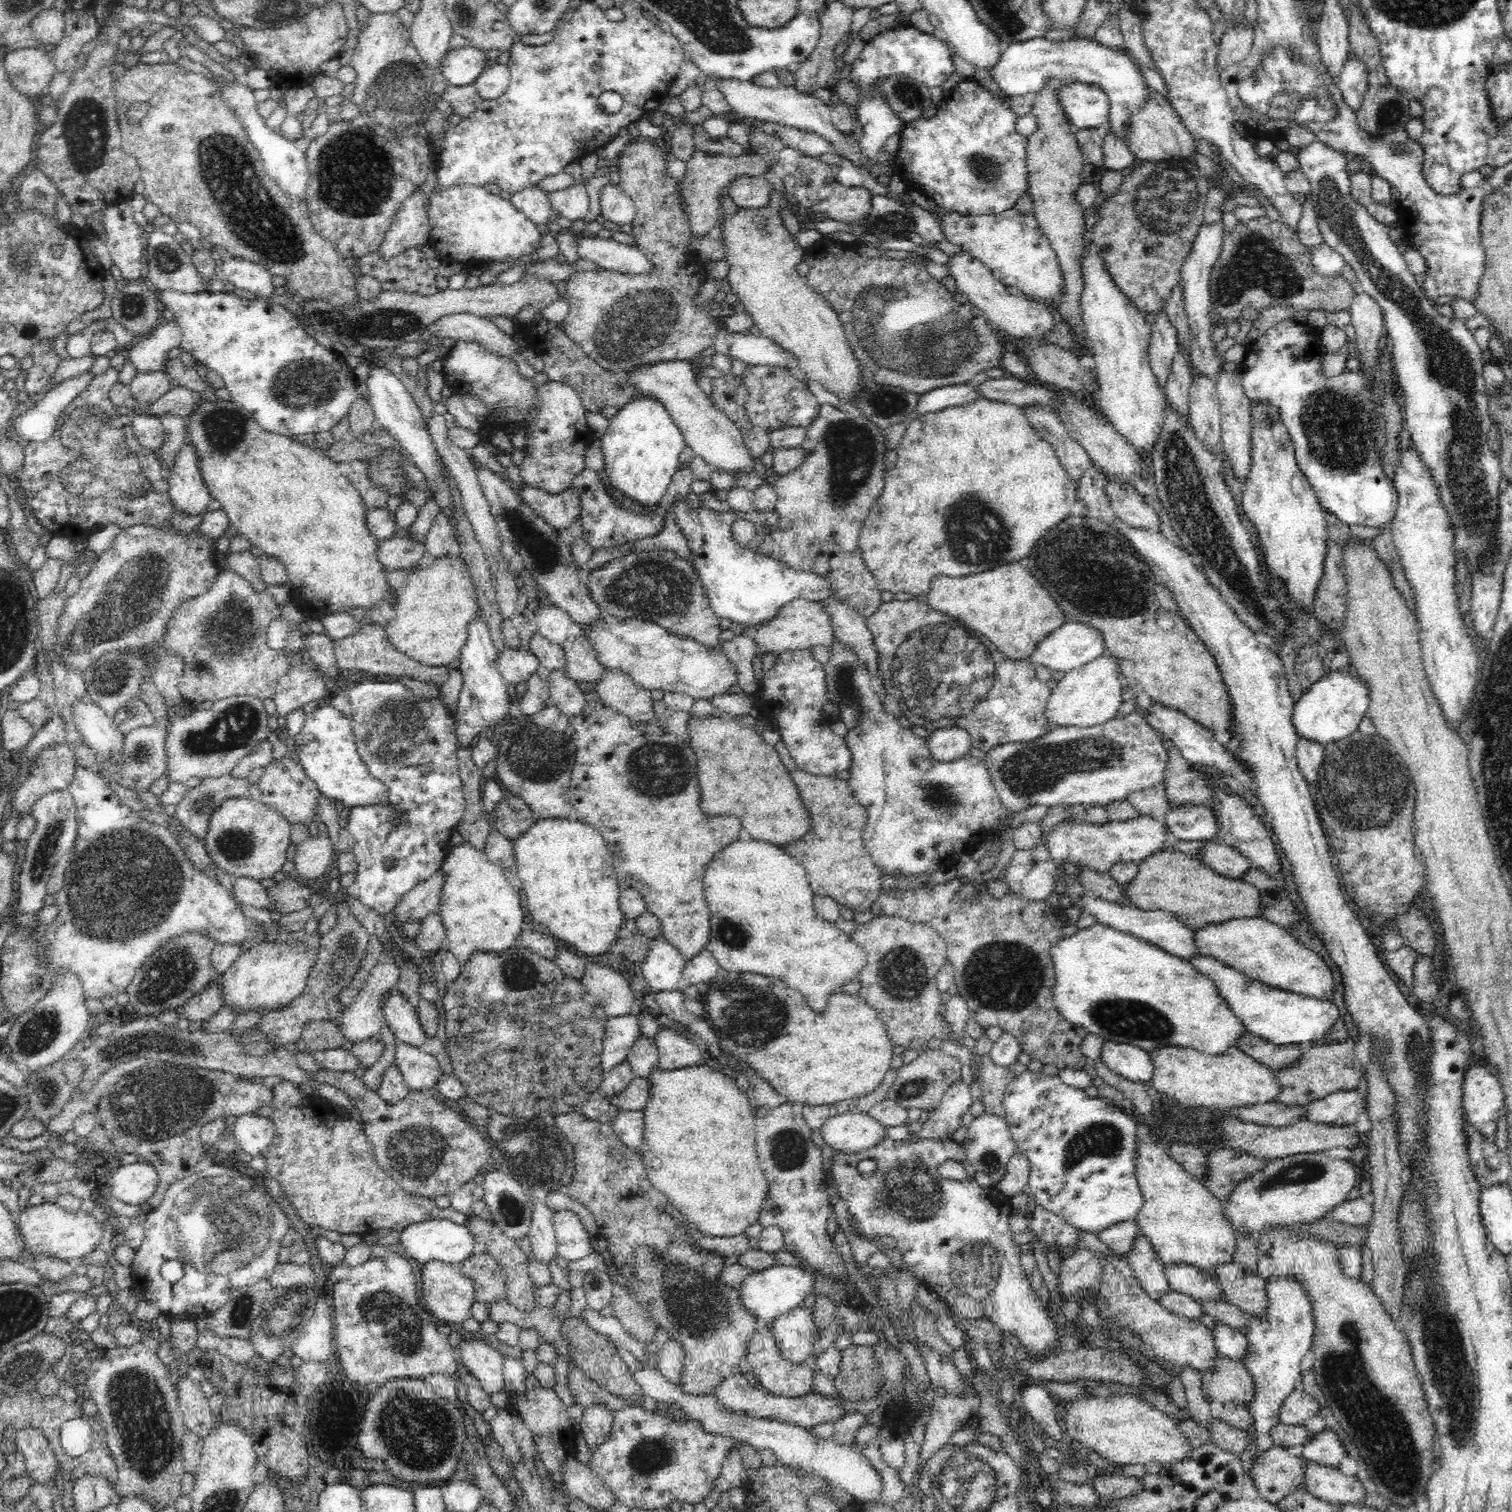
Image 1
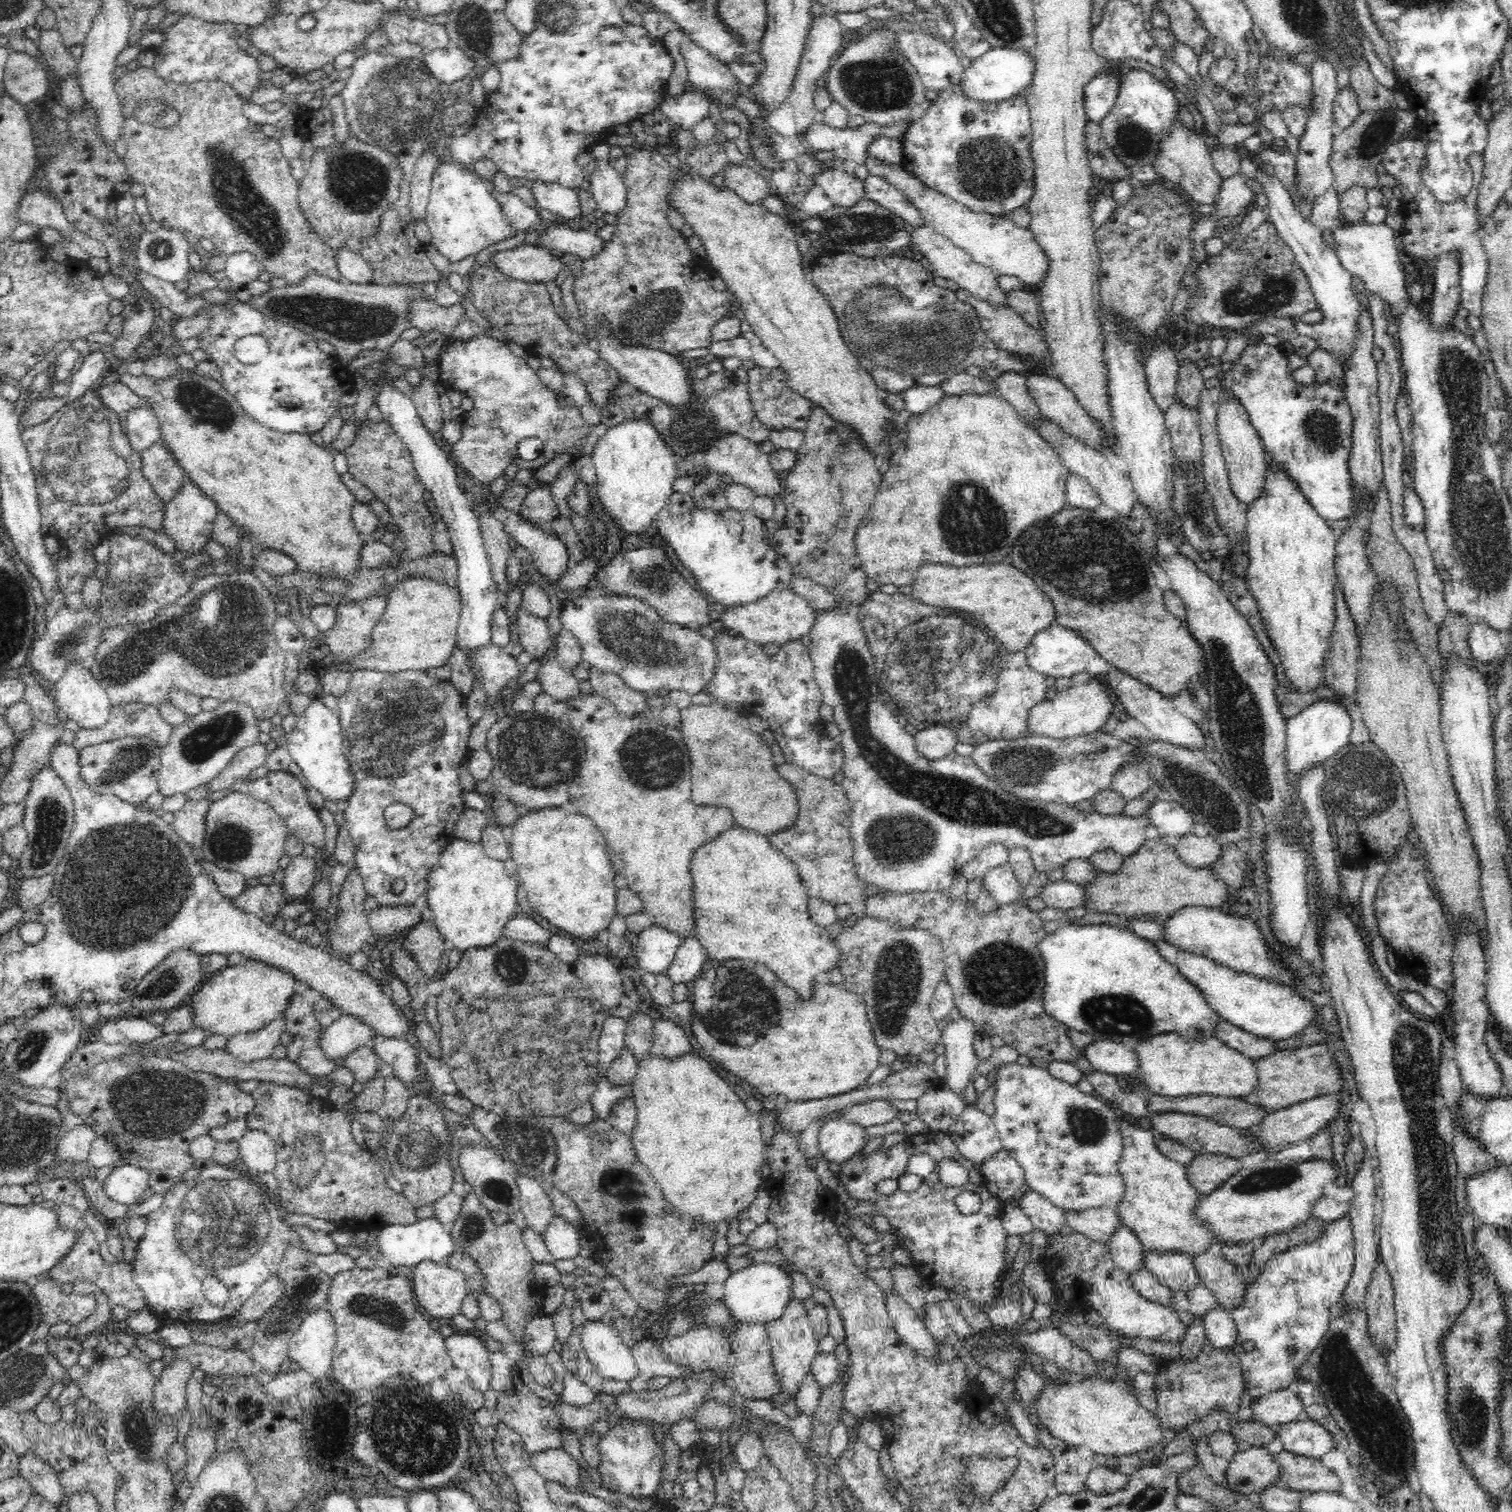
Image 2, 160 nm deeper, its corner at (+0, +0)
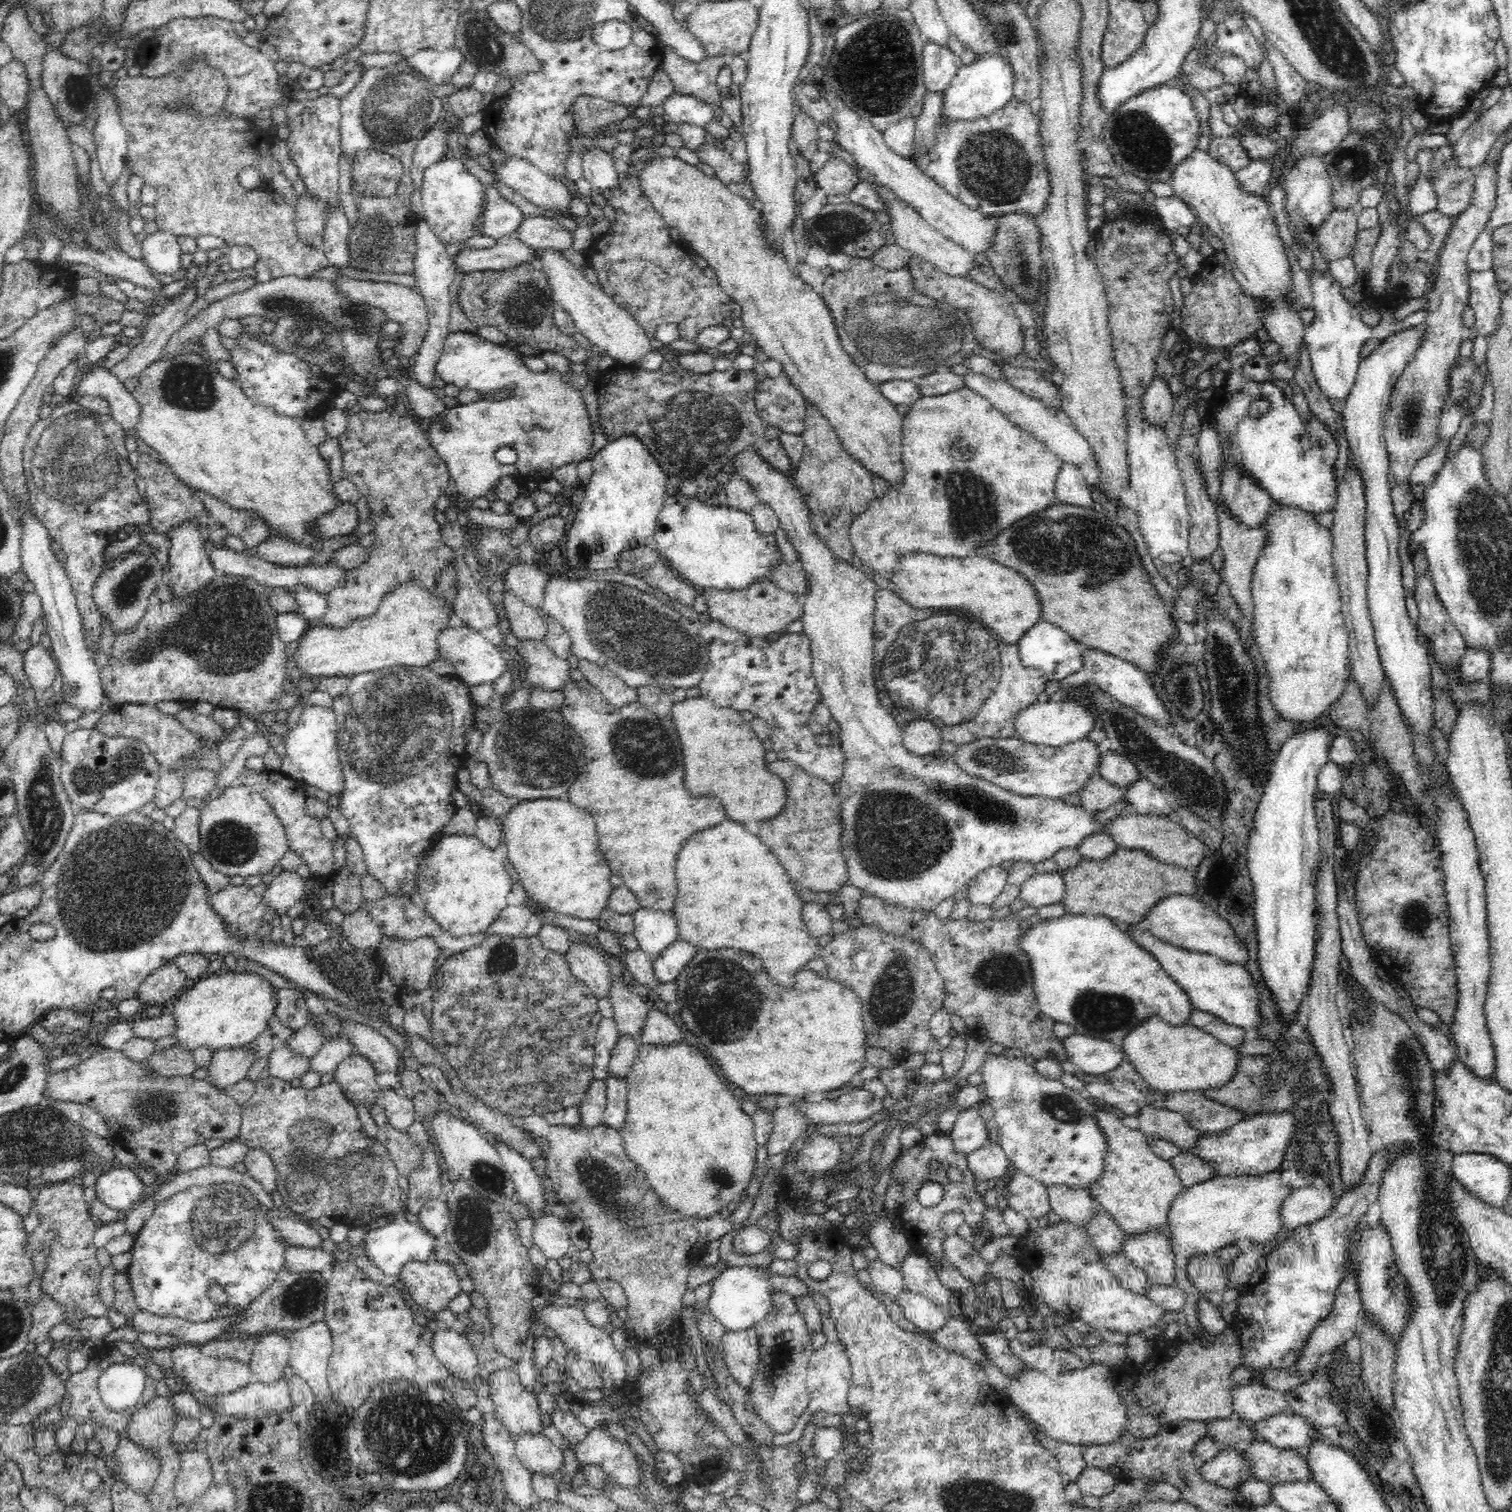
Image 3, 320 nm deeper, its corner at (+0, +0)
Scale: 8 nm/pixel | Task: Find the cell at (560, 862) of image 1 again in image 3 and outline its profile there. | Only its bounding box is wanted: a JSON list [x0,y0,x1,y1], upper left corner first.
[501,799,614,920]

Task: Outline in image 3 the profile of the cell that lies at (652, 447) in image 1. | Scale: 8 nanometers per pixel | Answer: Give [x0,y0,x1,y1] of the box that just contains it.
[565,434,668,570]

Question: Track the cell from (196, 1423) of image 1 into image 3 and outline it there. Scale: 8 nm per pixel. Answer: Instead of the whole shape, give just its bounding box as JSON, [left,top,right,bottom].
[174,1450,213,1508]

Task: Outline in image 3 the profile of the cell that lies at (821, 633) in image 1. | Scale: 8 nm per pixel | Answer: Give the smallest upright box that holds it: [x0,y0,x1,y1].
[700,578,804,637]

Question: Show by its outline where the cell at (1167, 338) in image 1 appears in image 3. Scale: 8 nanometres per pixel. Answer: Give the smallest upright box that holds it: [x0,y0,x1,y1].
[1142,376,1175,427]

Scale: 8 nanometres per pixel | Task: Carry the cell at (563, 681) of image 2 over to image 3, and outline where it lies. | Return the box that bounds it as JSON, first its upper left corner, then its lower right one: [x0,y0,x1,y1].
[513,639,572,691]

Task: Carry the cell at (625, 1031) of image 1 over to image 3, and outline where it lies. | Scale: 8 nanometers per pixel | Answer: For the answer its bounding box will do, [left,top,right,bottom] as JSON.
[593,1018,620,1080]

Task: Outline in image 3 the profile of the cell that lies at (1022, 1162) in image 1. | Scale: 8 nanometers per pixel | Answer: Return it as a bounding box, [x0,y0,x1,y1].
[966,1141,1013,1180]

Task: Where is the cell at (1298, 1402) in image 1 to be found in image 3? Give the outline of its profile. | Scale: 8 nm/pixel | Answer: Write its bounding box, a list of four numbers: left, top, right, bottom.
[1231,1382,1294,1422]

